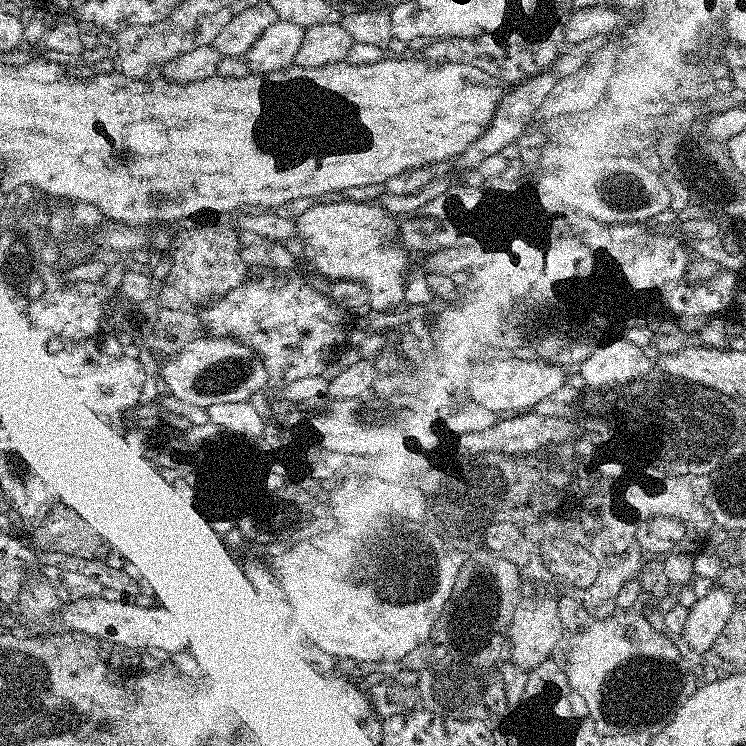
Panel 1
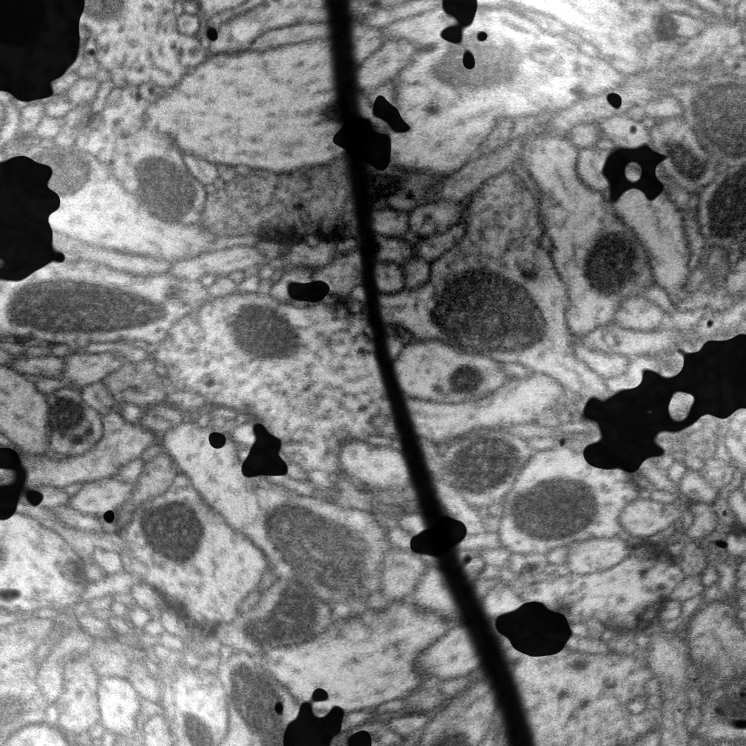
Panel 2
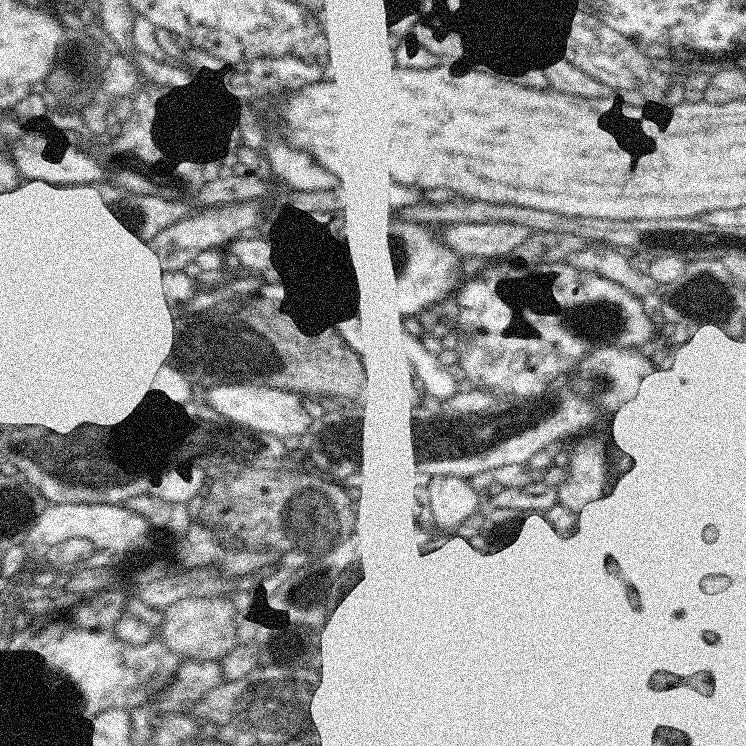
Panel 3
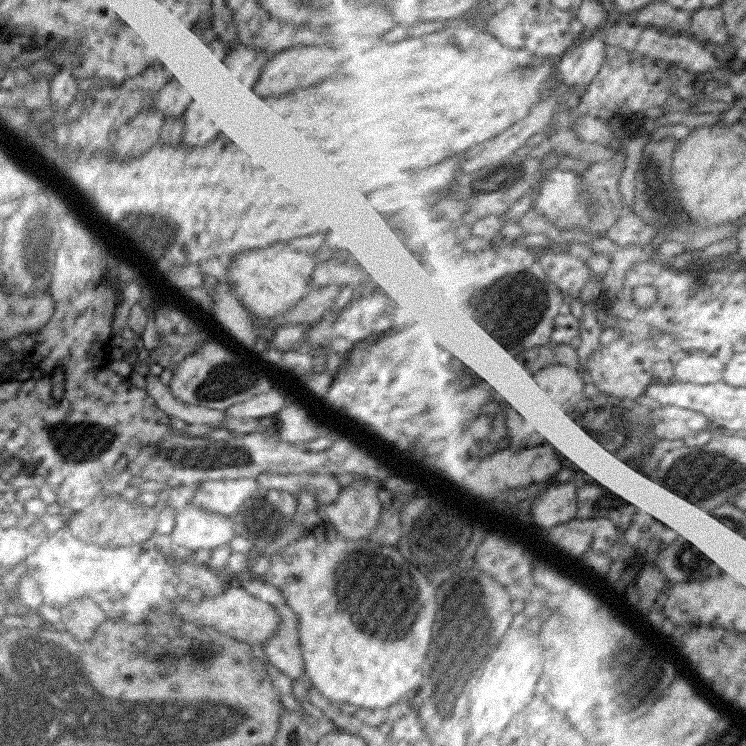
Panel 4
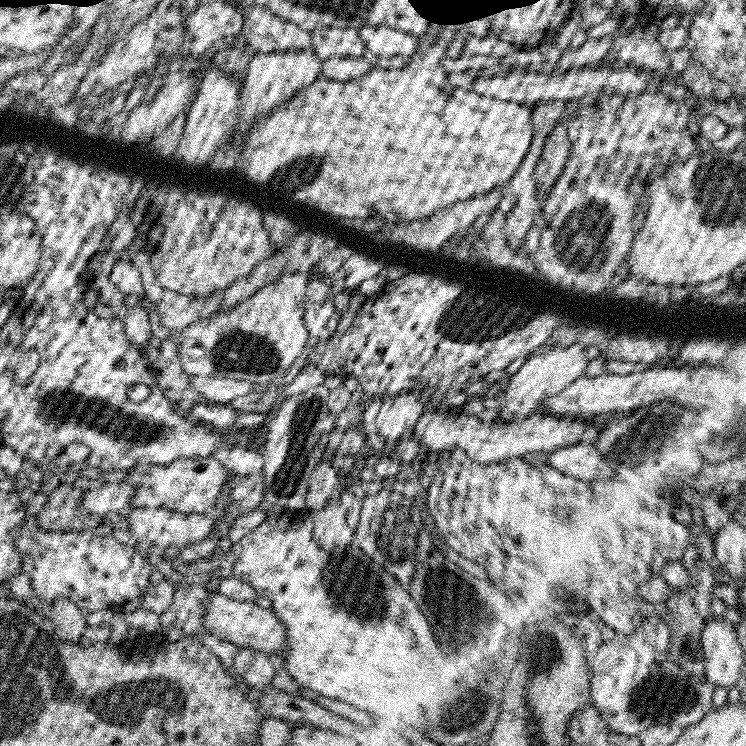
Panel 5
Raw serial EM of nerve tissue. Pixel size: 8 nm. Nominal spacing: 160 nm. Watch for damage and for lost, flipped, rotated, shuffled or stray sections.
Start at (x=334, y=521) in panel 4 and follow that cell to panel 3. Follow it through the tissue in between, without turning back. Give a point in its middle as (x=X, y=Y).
(x=452, y=501)

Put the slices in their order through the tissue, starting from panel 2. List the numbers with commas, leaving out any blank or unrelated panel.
2, 5, 4, 1, 3

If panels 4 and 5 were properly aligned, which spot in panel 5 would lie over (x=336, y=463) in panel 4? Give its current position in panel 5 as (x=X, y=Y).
(x=317, y=452)

